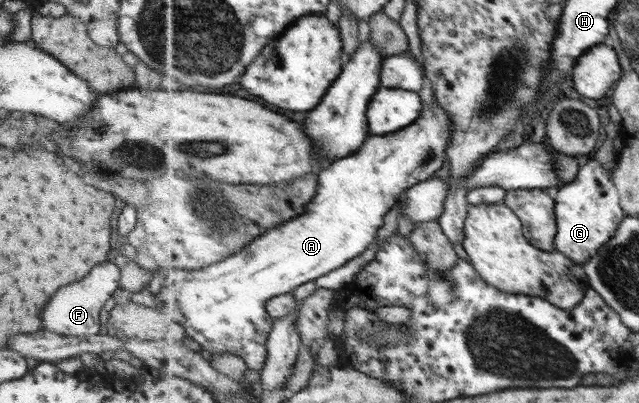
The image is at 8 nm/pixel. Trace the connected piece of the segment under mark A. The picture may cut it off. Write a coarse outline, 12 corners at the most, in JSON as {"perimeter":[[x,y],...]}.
{"perimeter":[[438,100],[320,174],[306,212],[130,302],[262,371],[269,302],[375,246],[444,168]]}

